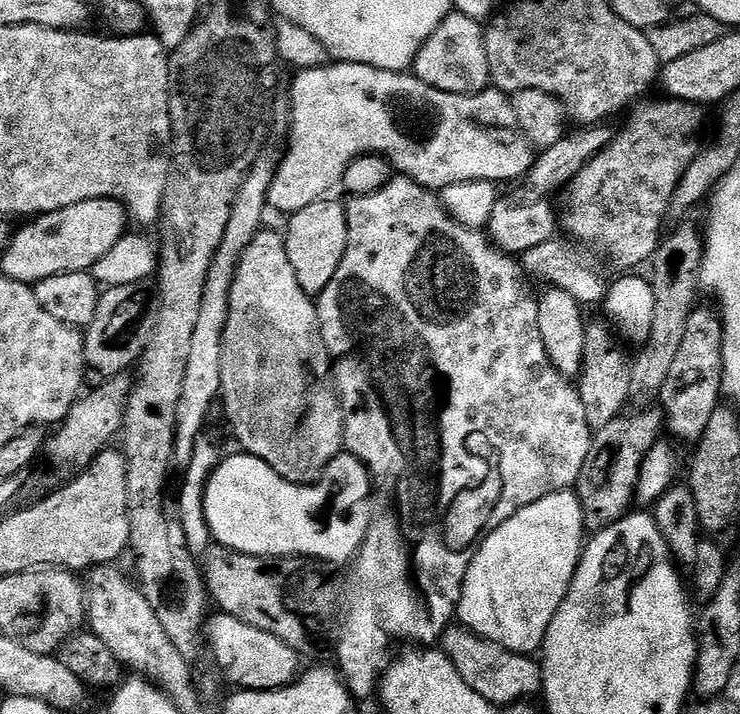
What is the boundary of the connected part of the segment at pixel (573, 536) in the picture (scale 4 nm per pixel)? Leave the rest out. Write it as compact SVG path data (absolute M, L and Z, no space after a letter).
M565 490L546 494L546 498L538 498L530 506L518 510L494 534L496 540L496 589L492 596L471 596L465 594L460 597L458 605L458 620L465 628L469 628L474 635L495 644L502 644L512 652L536 654L541 651L546 630L558 614L562 602L572 585L576 568L580 565L580 557L586 543L586 529L580 499L575 491Z

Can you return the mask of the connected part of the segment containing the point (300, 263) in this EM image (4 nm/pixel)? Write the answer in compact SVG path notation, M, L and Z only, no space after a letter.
M332 199L315 200L310 202L310 206L291 213L287 217L288 232L283 233L286 254L290 258L290 266L294 266L294 278L298 278L298 286L302 286L304 293L313 298L319 297L320 293L326 290L326 286L330 286L330 278L334 278L334 274L338 274L338 266L346 254L348 245L347 207Z

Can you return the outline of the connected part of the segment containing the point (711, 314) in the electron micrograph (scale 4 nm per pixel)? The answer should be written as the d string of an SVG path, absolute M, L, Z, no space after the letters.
M715 307L693 308L690 318L686 318L686 331L674 358L674 367L670 369L670 378L666 378L666 386L662 386L658 397L662 424L669 437L677 441L700 440L714 410L721 407L724 390L723 341L724 324L720 321L719 311Z

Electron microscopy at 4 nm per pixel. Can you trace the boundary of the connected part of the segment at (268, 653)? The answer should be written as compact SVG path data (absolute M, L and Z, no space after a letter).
M217 611L209 615L203 633L207 651L209 653L212 651L212 656L216 659L215 667L222 673L223 679L227 683L229 680L237 689L264 691L285 688L301 671L301 655L288 643L282 642L277 635L250 626L249 623L242 622L241 619L234 618L225 612Z

